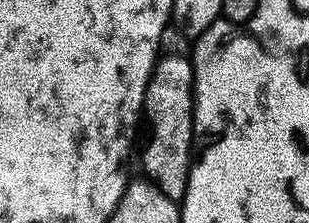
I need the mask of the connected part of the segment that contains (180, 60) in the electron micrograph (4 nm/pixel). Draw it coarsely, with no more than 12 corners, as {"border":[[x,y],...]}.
{"border":[[165,54],[143,97],[143,170],[182,200],[193,161],[195,73]]}

